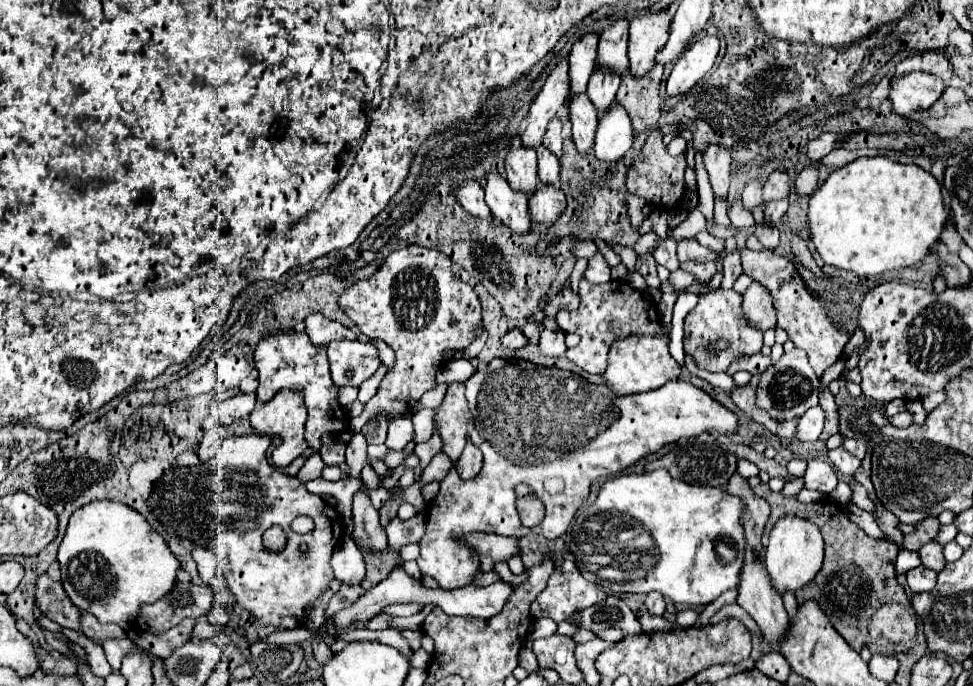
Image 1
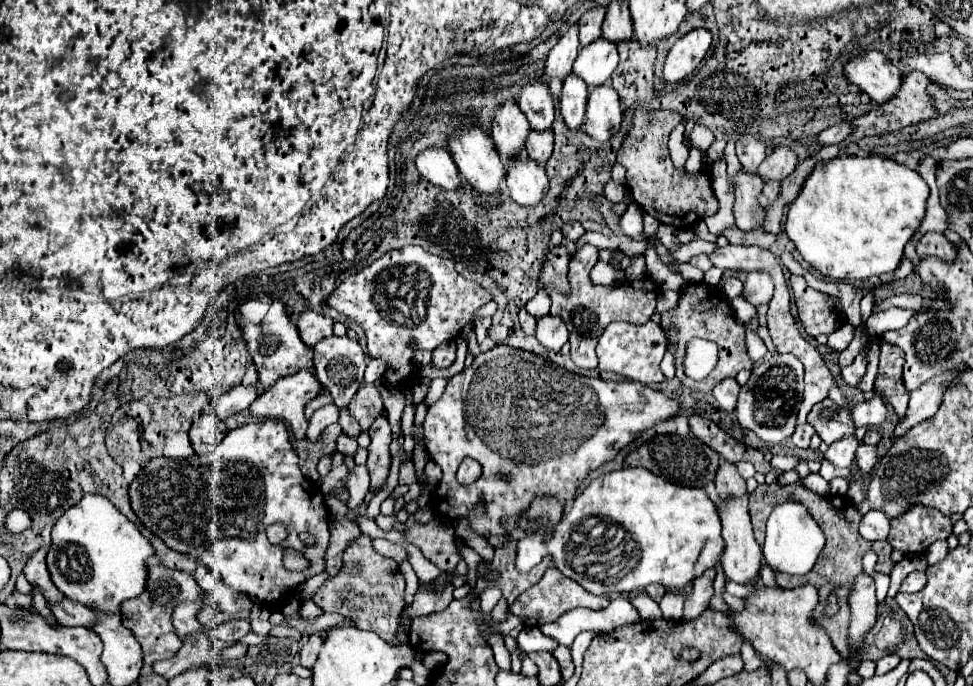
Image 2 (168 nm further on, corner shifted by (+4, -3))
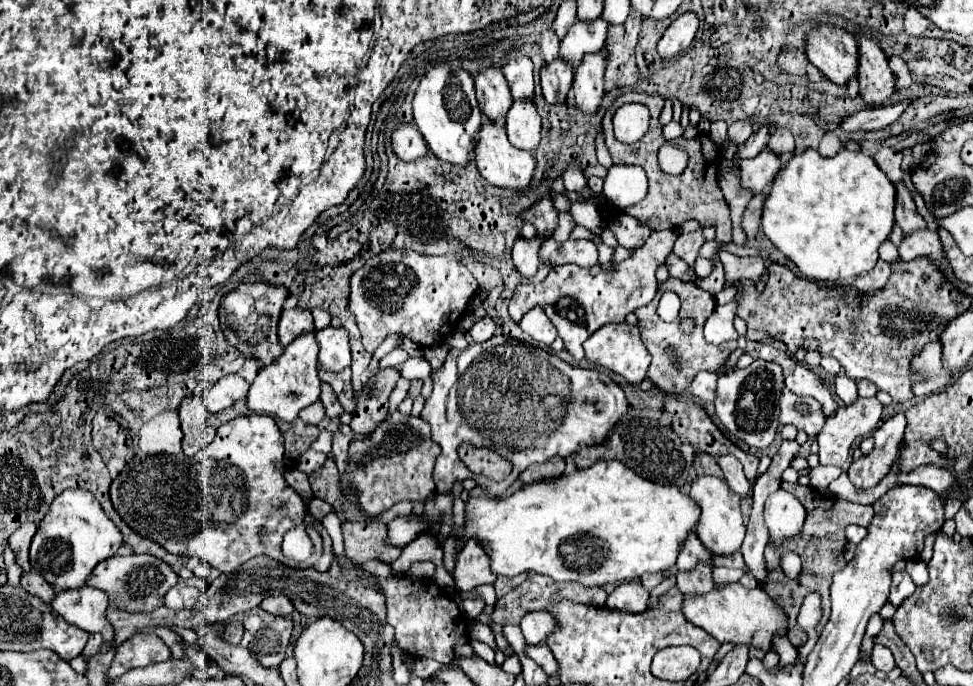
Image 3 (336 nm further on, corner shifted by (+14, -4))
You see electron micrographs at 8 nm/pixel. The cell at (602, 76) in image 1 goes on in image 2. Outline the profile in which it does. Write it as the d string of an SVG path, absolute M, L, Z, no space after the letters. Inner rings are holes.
M596 40L594 44L580 48L578 58L574 62L574 74L580 76L590 90L596 86L604 86L612 72L618 66L618 52L612 42Z

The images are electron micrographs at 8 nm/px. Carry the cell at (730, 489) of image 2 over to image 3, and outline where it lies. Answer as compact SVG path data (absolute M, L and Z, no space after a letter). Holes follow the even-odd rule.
M698 451L698 455L694 455L694 467L696 467L698 475L714 475L714 477L724 479L724 473L718 467L716 459L704 451Z

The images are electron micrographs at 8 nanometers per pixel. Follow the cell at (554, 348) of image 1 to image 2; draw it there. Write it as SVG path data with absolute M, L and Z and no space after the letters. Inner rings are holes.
M546 316L546 318L538 320L536 338L544 348L560 352L560 348L568 342L568 328L560 318Z

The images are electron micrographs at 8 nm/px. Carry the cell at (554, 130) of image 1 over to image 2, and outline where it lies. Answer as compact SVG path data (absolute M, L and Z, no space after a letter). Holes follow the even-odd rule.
M532 82L524 86L522 96L518 100L520 110L530 122L532 130L550 130L554 122L554 102L550 90L544 82Z

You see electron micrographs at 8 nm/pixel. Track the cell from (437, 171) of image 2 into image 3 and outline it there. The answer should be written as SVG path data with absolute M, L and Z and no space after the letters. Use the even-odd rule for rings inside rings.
M414 123L398 125L392 131L392 149L402 161L414 161L428 151L422 133L414 127Z

